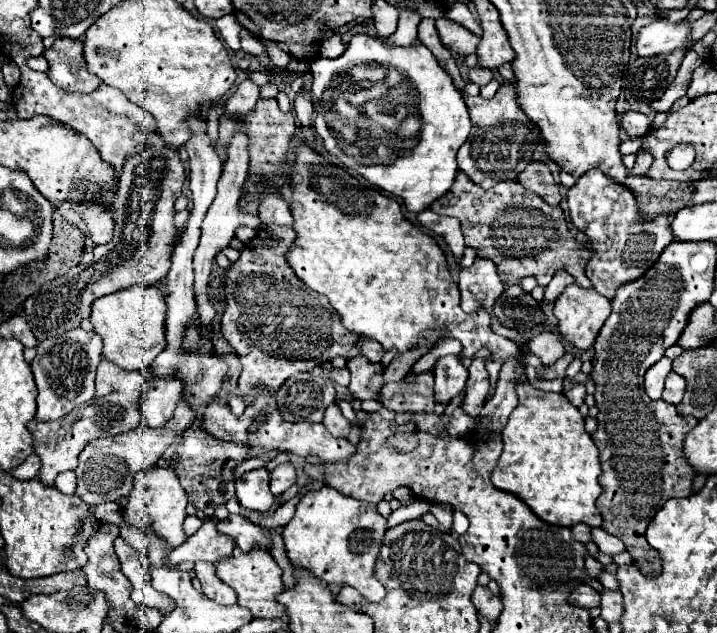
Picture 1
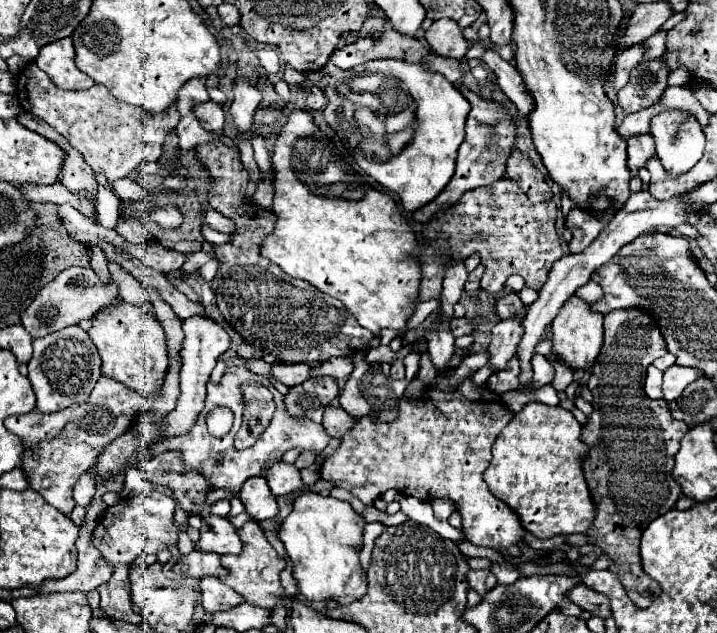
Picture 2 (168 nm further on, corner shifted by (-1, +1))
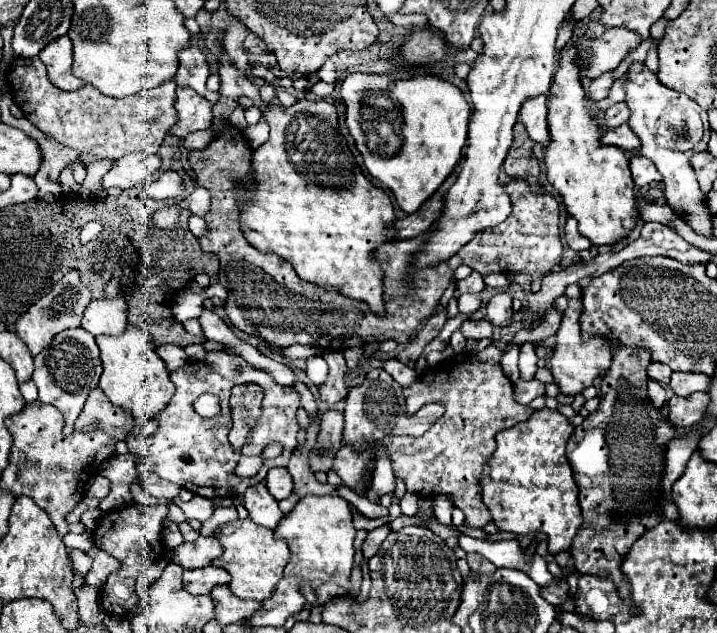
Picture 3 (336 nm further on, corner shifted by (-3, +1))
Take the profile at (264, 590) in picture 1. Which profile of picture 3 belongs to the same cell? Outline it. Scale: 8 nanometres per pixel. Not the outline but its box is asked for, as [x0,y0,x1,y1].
[213,519,289,599]

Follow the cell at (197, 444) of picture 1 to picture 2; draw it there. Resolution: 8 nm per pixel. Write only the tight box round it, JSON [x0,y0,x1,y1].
[143,453,211,511]

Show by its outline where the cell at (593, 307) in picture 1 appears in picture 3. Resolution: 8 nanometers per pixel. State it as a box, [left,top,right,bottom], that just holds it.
[549,299,611,395]

